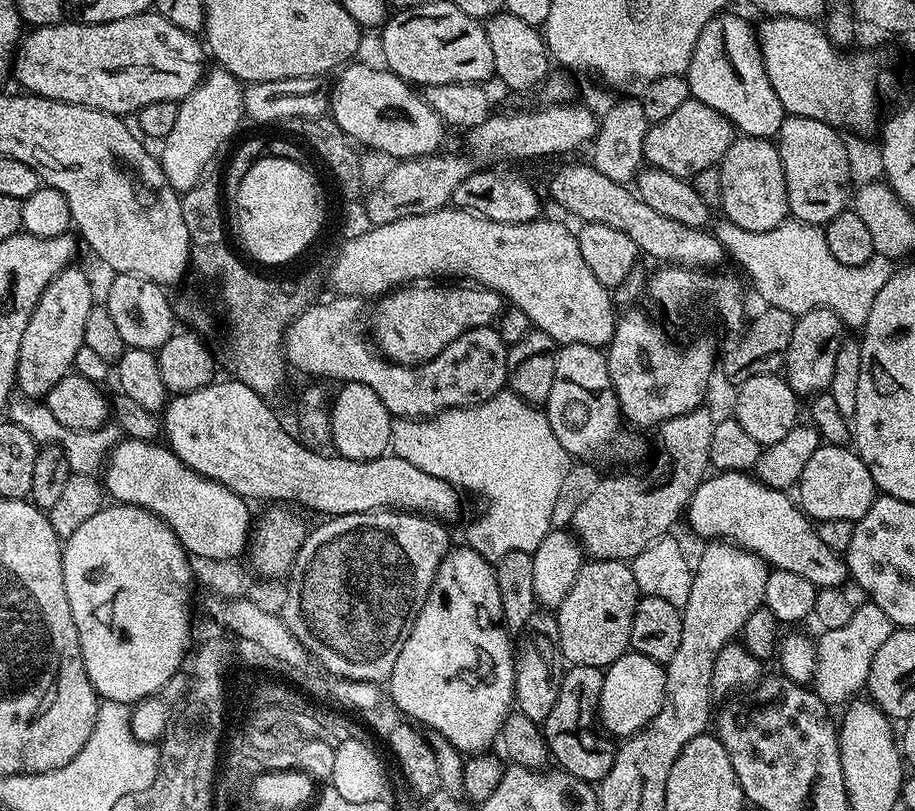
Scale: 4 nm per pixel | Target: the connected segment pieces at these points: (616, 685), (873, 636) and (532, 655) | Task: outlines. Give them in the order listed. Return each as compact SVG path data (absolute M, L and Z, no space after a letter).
M631 650L625 652L604 669L598 713L598 720L603 731L612 738L635 736L637 732L647 728L649 722L660 713L667 693L665 665Z
M864 602L857 607L846 626L837 629L823 629L815 641L816 646L816 674L814 690L818 698L829 706L843 705L851 701L857 694L865 691L870 662L874 662L874 654L882 647L882 642L890 638L894 630L893 622L882 614L882 610L874 603Z
M538 610L530 618L528 625L525 626L522 639L524 641L518 644L514 652L516 662L516 698L514 704L519 711L527 714L532 720L543 722L550 714L550 710L554 710L554 702L558 702L558 690L562 686L562 678L566 671L560 655L558 622L556 621L555 615L548 610Z

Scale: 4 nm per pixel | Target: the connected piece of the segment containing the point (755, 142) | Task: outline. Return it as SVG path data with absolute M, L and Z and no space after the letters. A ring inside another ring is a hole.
M741 135L733 140L730 150L726 150L718 167L722 174L720 208L726 219L734 222L734 226L742 226L742 230L761 232L774 230L789 219L786 174L780 149L771 139Z

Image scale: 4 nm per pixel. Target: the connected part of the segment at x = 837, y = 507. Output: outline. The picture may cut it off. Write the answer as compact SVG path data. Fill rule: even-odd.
M821 443L814 451L810 462L798 483L798 504L805 516L813 521L821 520L861 520L876 500L878 489L866 462L862 462L859 452L843 444Z

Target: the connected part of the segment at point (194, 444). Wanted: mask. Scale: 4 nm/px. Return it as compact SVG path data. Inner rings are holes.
M220 378L193 392L173 395L162 413L163 435L166 437L167 447L172 449L183 464L234 490L249 502L268 500L267 502L301 504L296 506L301 509L313 508L314 511L321 512L321 517L324 518L381 510L415 512L441 522L449 522L448 520L455 518L458 489L450 482L434 478L434 474L426 474L426 470L418 470L418 466L406 462L406 458L398 458L395 454L385 454L373 460L348 460L339 454L324 456L328 454L304 448L293 433L291 436L284 429L283 422L276 417L275 410L268 404L271 403L265 397L235 378Z

